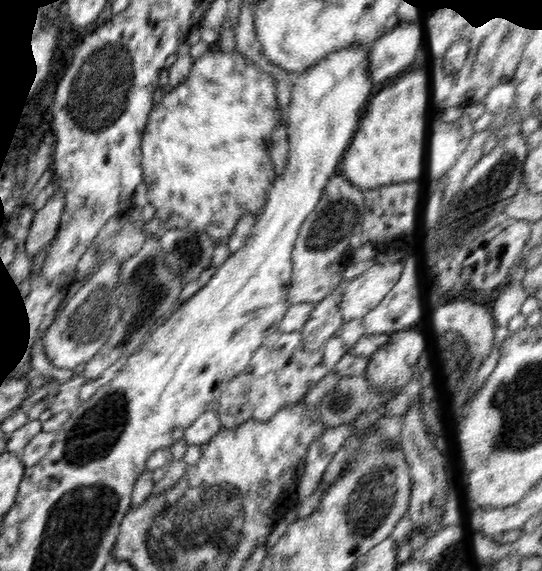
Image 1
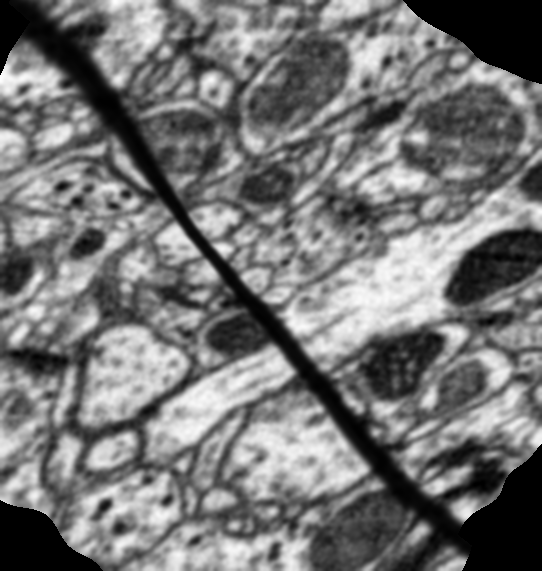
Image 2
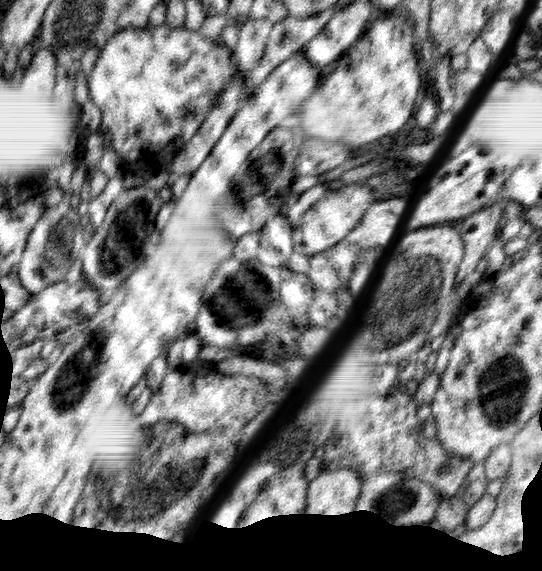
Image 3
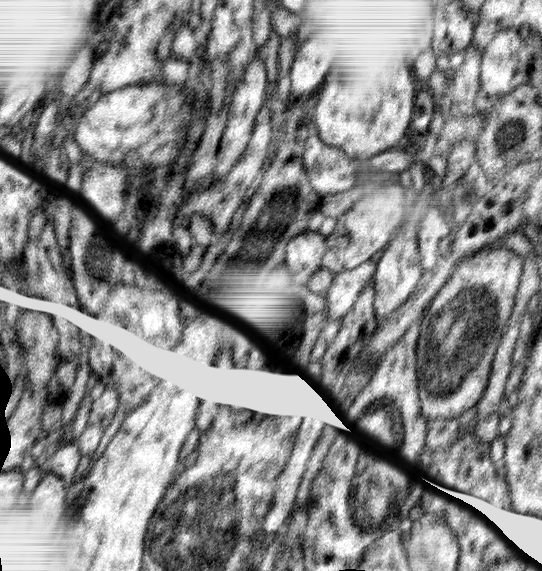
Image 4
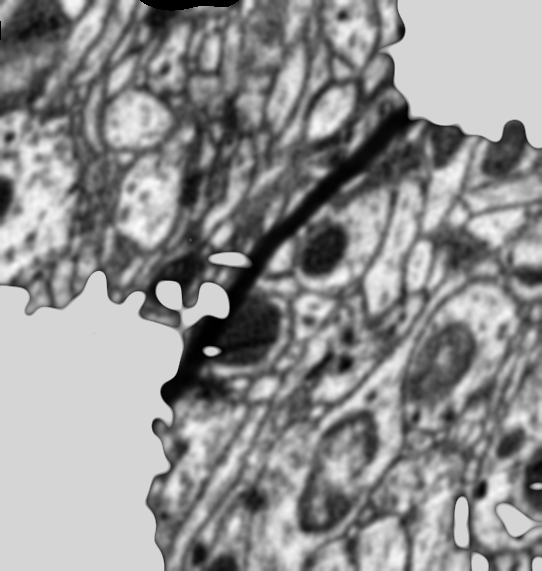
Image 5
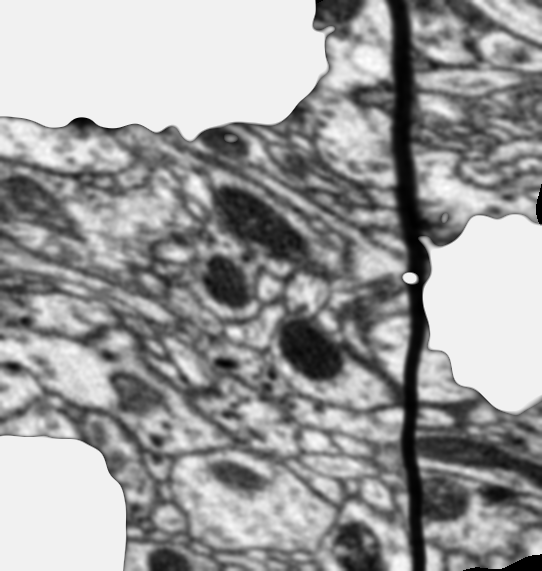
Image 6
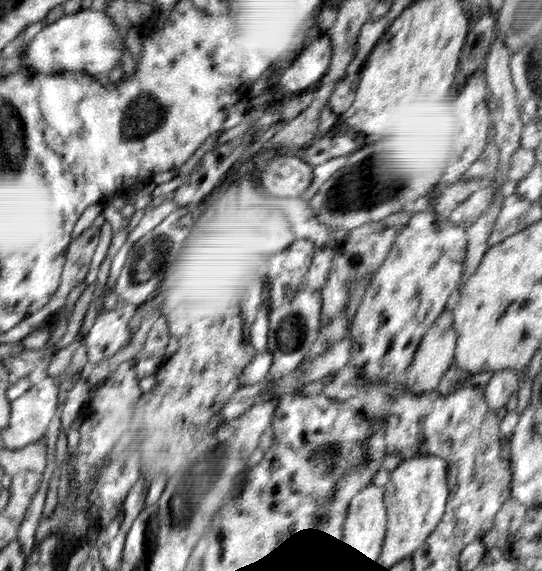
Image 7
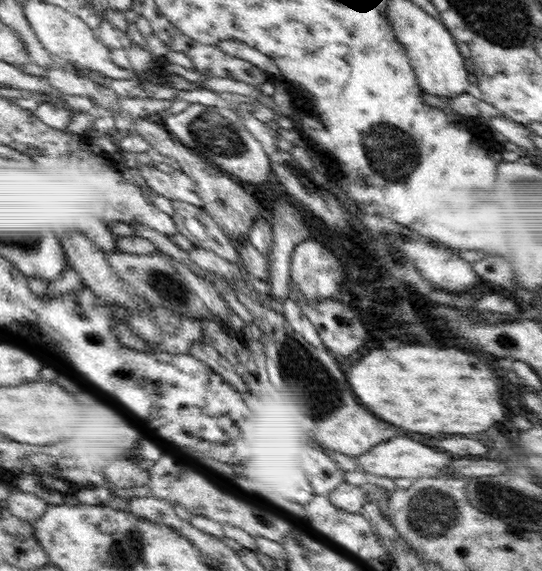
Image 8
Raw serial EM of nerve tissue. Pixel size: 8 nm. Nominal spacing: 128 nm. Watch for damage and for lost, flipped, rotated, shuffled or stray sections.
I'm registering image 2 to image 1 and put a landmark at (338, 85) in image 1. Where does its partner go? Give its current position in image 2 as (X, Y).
(153, 443)

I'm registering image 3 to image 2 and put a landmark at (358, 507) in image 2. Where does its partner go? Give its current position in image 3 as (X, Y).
(92, 42)

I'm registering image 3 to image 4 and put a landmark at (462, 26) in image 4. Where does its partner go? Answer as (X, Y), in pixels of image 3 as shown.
(479, 16)

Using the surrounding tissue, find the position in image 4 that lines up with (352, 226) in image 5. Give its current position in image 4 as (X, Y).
(372, 204)

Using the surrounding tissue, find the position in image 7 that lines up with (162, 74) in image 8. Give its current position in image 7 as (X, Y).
(78, 317)

